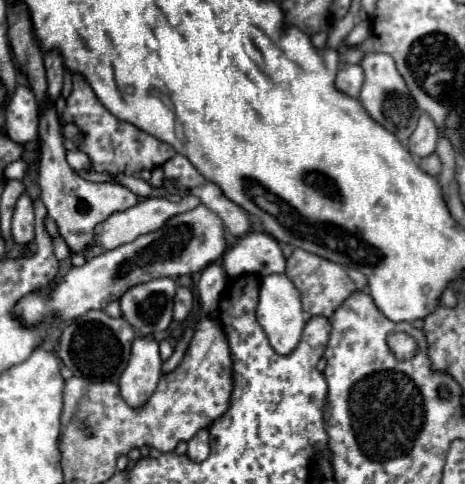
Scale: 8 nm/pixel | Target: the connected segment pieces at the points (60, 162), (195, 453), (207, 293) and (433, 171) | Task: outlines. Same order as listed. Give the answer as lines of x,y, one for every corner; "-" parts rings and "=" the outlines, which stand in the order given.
44,108
40,114
40,144
42,144
40,172
38,172
40,198
48,210
48,216
56,222
58,232
66,240
70,250
80,252
92,242
92,230
98,222
108,218
112,212
134,206
138,202
138,196
116,182
100,182
100,184
88,182
80,178
76,170
70,168
70,164
66,162
66,148
62,144
60,122
54,108
=
198,430
196,436
188,442
188,456
194,460
194,462
202,462
204,458
208,458
208,452
210,452
210,446
208,446
208,430
=
212,262
210,266
206,266
200,272
200,278
196,284
196,294
198,294
198,302
200,302
200,308
204,314
216,312
224,286
226,286
226,274
224,274
224,268
218,266
216,262
=
430,154
430,156
422,158
418,164
420,164
420,168
422,168
426,174
430,174
430,176
438,176
438,174
440,174
440,160
438,160
436,154

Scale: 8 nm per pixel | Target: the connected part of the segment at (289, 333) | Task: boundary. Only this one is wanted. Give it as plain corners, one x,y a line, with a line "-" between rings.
270,274
268,278
262,280
262,284
260,284
260,302
258,302
256,318
258,318
260,326
264,328
264,332
268,334
270,346
278,354
288,356
288,354
292,354
296,350
296,346
300,344
302,332
304,332
306,314
304,314
302,304
300,304
300,292
288,280
286,274

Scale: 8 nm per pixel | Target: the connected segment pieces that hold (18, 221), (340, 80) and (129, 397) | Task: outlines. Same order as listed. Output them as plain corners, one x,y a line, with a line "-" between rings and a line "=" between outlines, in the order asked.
24,192
16,202
12,218
12,238
18,244
28,244
34,240
34,206
28,192
=
340,62
338,66
338,74
336,74
336,88
352,98
358,98
360,88
364,84
364,72
360,66
356,64
348,64
348,62
=
136,338
132,344
130,362
120,376
120,392
132,408
144,406
144,402
156,390
162,376
160,344
154,338

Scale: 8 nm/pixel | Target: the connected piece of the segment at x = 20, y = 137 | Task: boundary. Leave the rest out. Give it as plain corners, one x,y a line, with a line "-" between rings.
16,88
6,108
4,132
16,144
34,142
38,138
38,103
30,88

